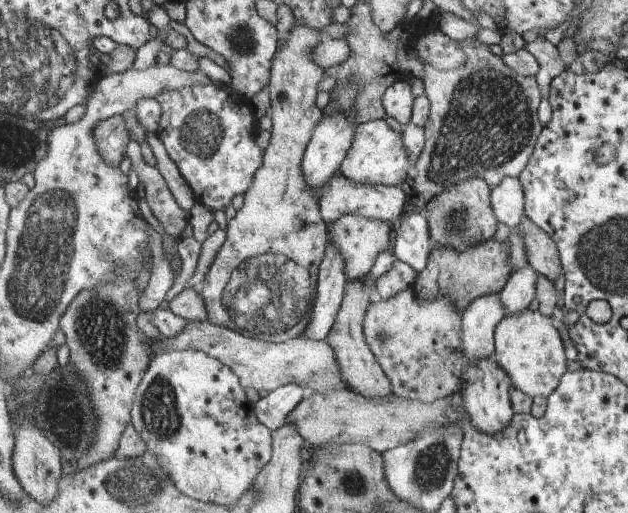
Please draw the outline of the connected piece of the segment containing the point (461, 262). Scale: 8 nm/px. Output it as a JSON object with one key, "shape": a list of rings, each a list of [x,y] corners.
{"shape":[[[492,237],[463,251],[434,245],[426,268],[417,276],[414,290],[421,299],[427,301],[435,301],[438,297],[450,297],[464,312],[476,298],[490,293],[500,294],[512,274],[513,262],[509,240],[498,242]]]}

